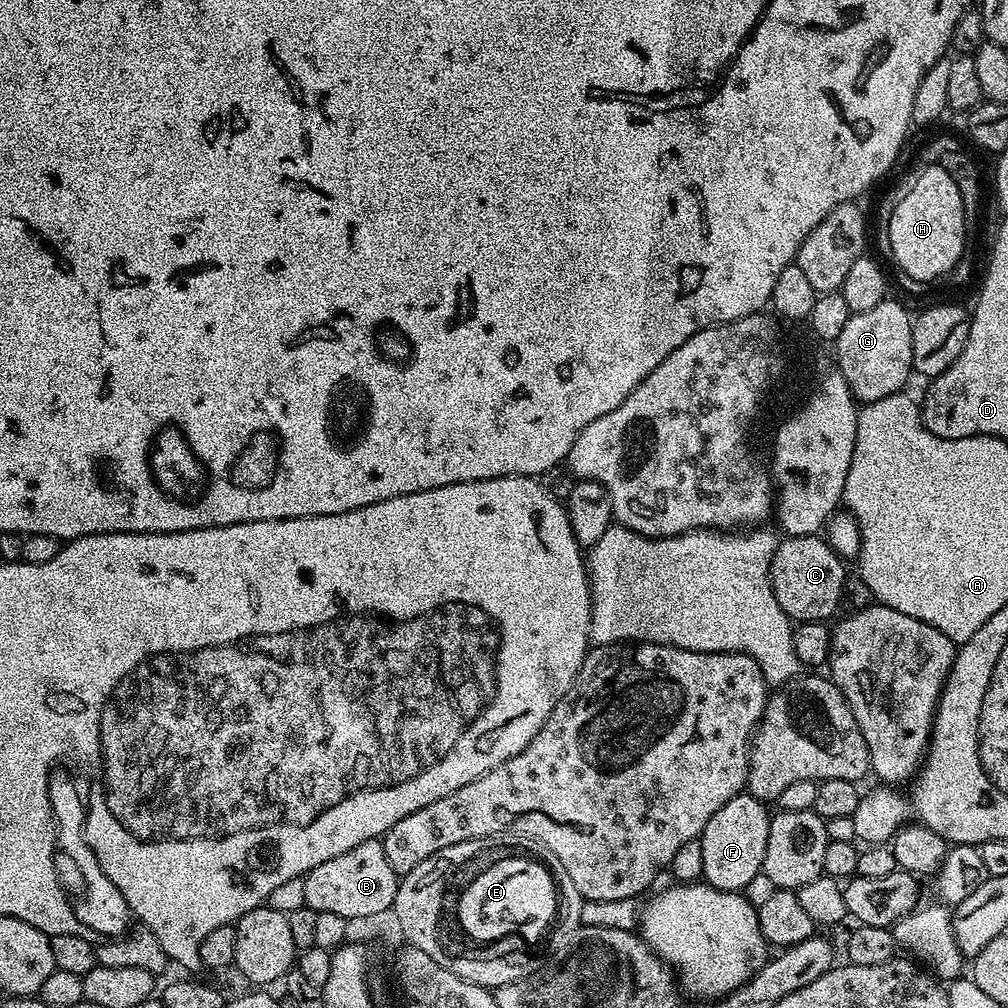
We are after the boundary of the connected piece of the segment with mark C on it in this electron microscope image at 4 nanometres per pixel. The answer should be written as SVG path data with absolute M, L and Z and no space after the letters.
M819 535L781 539L772 559L772 589L774 598L778 598L778 606L782 606L784 613L796 622L831 621L837 615L835 612L842 608L846 579L844 564L827 539Z

